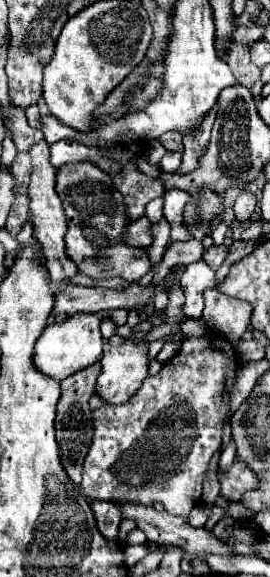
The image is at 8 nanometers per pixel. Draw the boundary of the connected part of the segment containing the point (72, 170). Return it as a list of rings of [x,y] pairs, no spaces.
[[[90,162],[64,164],[58,168],[58,174],[56,174],[56,194],[62,200],[66,222],[68,222],[68,232],[64,236],[66,254],[70,256],[70,260],[74,260],[74,264],[78,266],[78,270],[82,274],[86,274],[90,278],[120,276],[124,280],[140,280],[144,274],[150,272],[150,260],[148,260],[146,248],[130,248],[122,242],[122,234],[128,226],[126,210],[124,210],[122,194],[114,190],[112,178],[106,172],[102,172],[98,166],[94,166]]]

